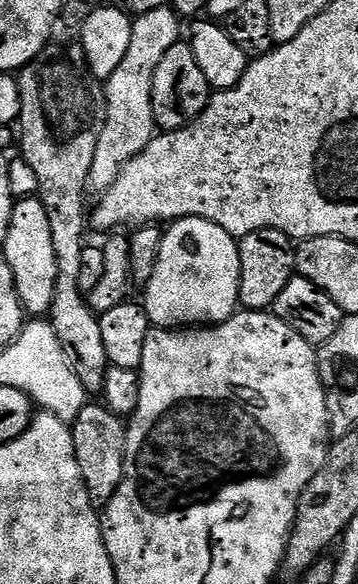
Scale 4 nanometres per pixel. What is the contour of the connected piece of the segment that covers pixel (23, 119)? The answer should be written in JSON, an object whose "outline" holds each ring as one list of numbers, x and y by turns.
{"outline":[[48,45,33,62,26,63,18,72,21,113,17,124,17,147,19,143,20,149,23,150,20,151,21,157,29,161,33,173,37,173,37,198,45,205,45,213,49,215,49,230,53,233,53,253,57,253,57,289,53,293,49,321,57,333,57,341,61,341,61,349,65,349,65,353,71,359,73,373,77,373,77,381,85,385,88,396,99,397,105,389,109,364,105,357,105,344,101,338,99,316,91,308,81,285,77,285,77,280,81,270,81,253,85,246,83,234,89,231,89,173,93,169,93,153,97,153,103,116,107,114,107,93,104,84,91,72,82,47,55,46]]}

